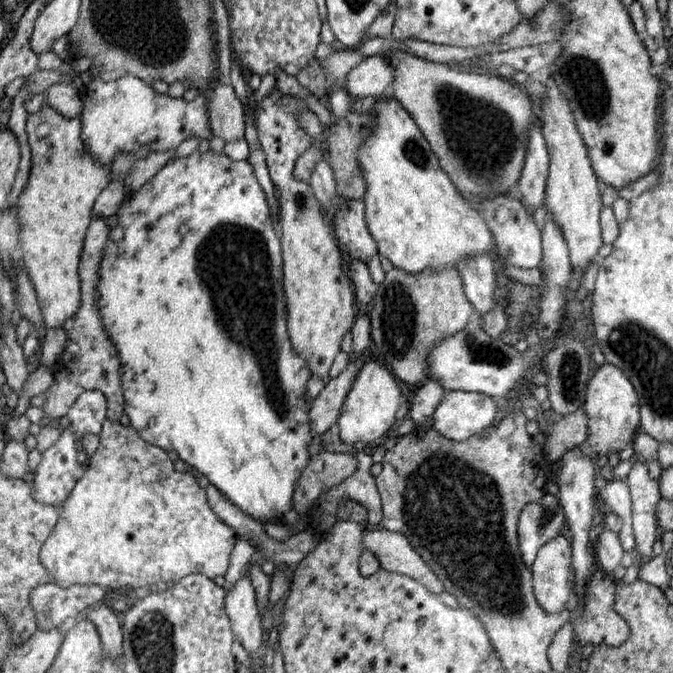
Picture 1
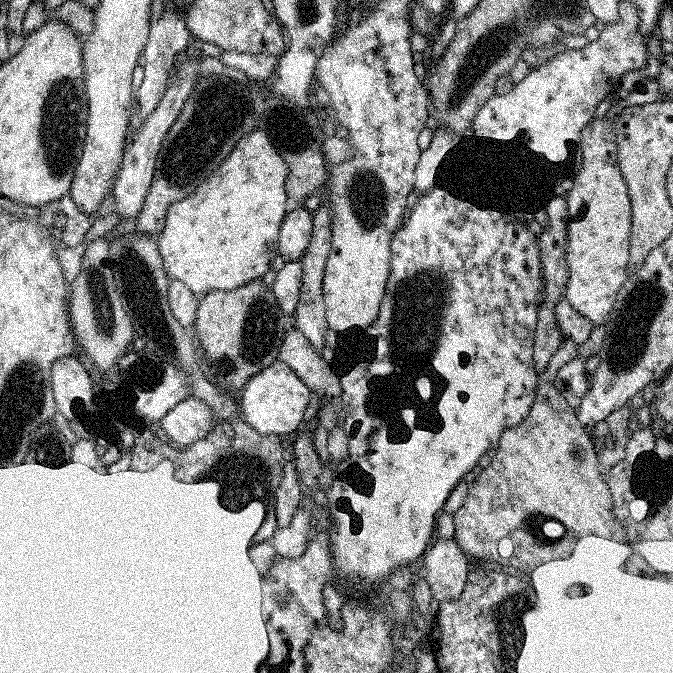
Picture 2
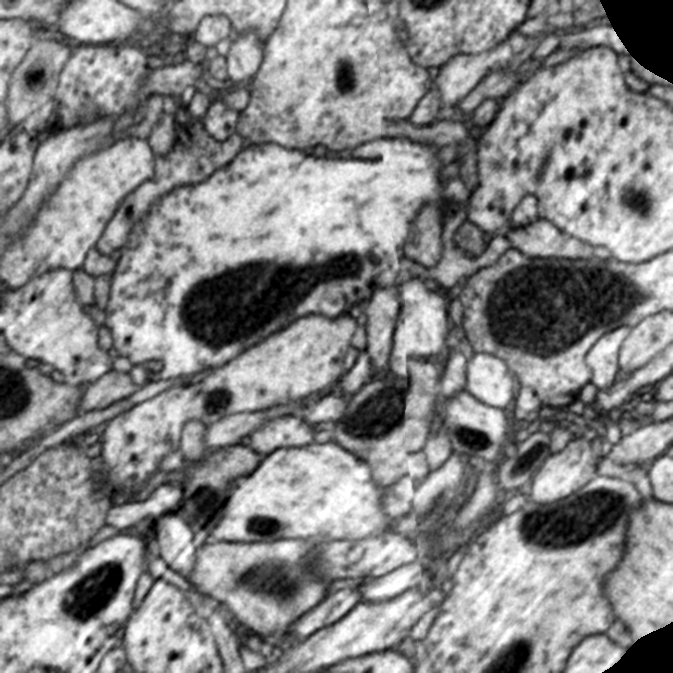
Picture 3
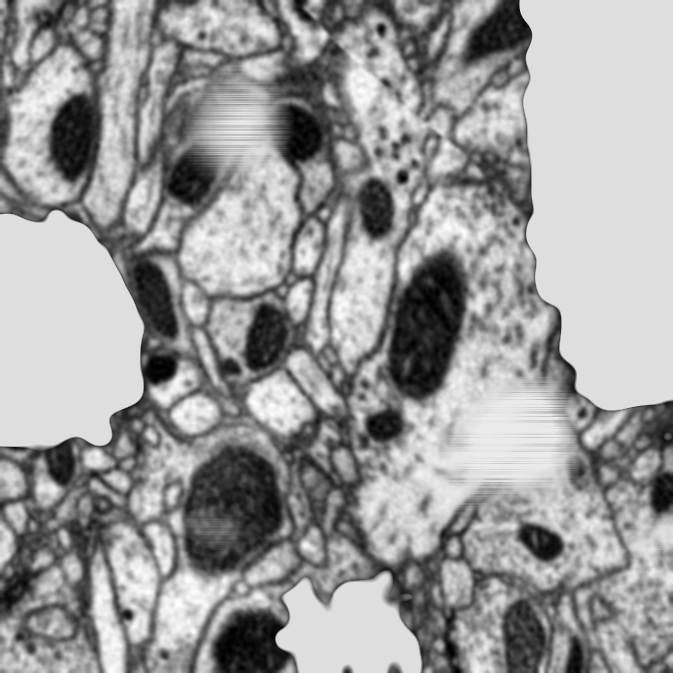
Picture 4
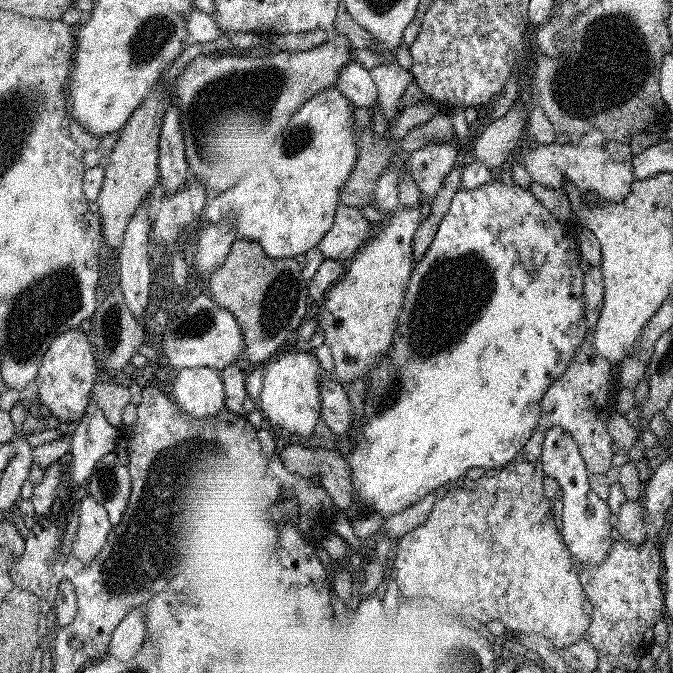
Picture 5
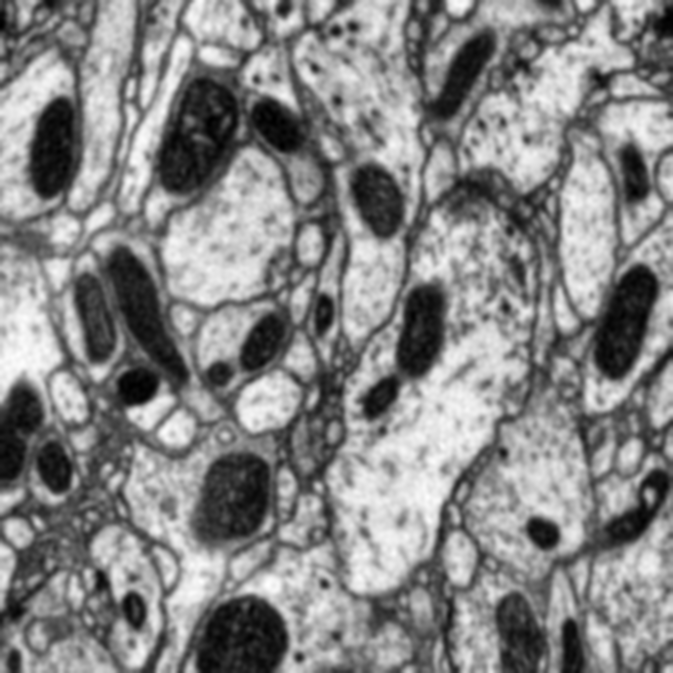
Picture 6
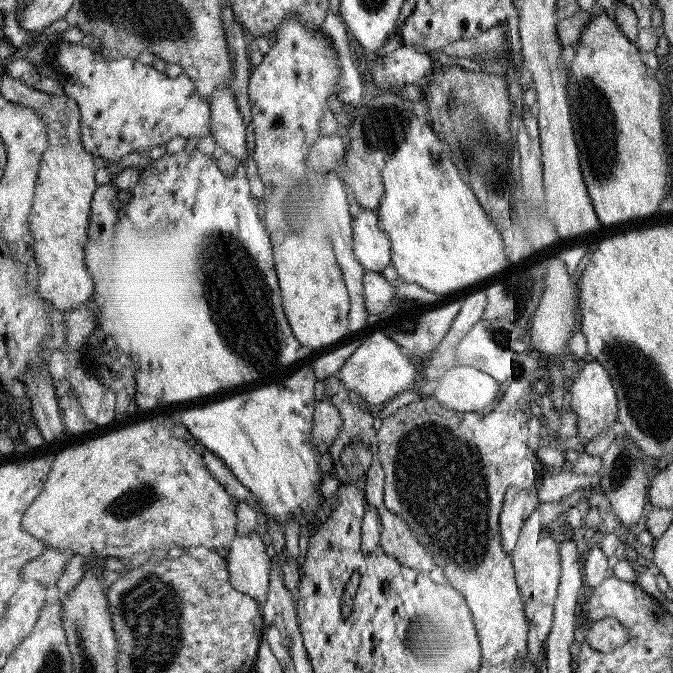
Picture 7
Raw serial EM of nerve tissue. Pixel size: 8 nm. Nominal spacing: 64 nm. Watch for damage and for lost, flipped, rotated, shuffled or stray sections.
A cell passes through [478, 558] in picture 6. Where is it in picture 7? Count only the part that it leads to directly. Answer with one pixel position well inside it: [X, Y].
[249, 565]

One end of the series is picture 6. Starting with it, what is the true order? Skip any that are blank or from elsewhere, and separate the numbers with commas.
6, 2, 4, 7, 3, 1, 5

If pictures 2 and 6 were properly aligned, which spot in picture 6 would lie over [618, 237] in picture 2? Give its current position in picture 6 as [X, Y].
[611, 226]

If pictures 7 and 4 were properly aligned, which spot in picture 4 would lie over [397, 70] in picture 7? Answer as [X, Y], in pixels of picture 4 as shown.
[285, 74]

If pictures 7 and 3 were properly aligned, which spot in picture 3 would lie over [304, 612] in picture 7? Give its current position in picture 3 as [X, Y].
[520, 94]

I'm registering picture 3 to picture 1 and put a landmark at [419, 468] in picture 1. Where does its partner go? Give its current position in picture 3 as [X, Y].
[494, 314]

